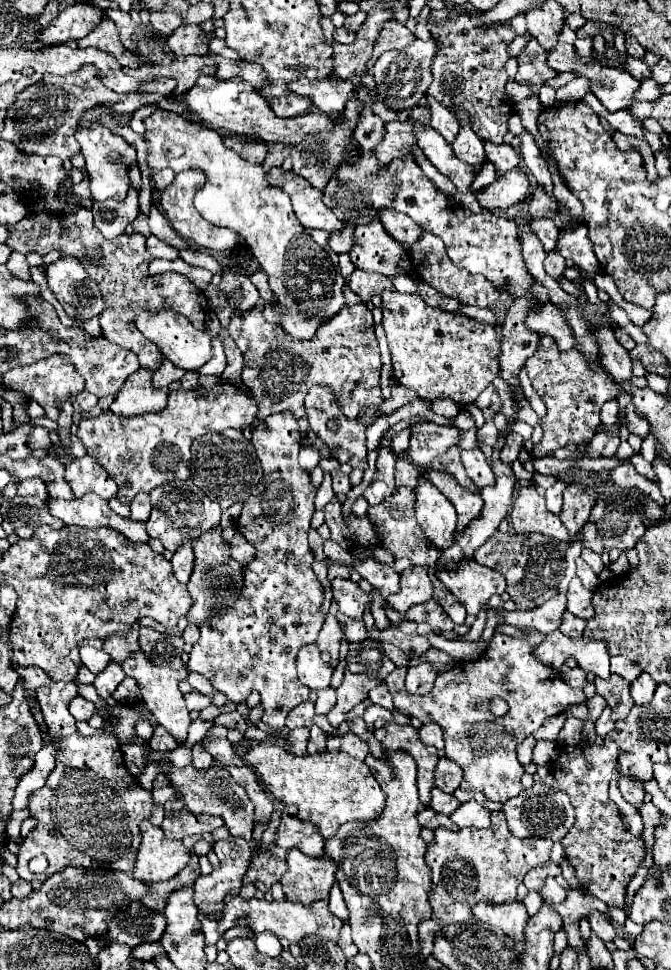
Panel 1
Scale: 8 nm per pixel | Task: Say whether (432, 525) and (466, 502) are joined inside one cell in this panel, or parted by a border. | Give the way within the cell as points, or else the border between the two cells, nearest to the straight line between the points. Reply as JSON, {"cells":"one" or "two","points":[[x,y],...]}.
{"cells":"two","points":[[421,475],[427,481],[431,481],[455,506],[457,512],[456,531]]}

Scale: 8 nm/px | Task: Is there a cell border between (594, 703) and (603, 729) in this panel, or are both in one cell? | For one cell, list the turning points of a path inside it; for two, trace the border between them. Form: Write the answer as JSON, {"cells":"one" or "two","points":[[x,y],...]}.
{"cells":"two","points":[[595,721],[599,719],[601,713],[608,706]]}

